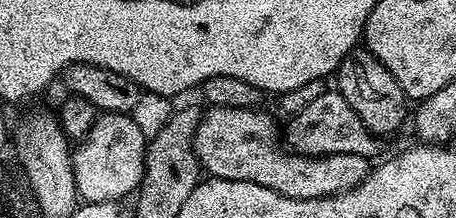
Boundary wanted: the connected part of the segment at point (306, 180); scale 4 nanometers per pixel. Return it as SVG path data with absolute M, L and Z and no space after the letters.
M213 106L203 112L196 130L196 156L211 178L251 181L291 199L321 199L354 189L368 175L369 160L354 153L297 155L285 149L281 128L279 131L275 121L260 110Z

